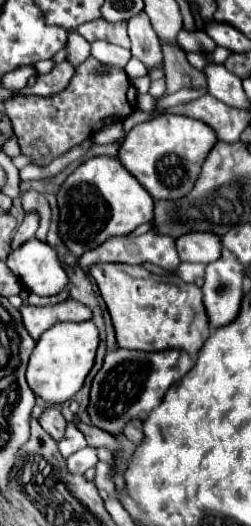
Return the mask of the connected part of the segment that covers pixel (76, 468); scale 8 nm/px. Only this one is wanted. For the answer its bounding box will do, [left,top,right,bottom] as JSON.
[66,447,98,475]

